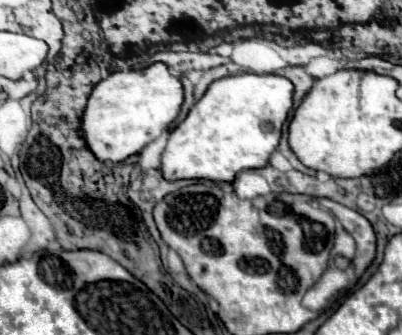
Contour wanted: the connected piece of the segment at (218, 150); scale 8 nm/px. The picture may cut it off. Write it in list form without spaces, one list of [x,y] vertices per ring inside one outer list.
[[[239,73],[213,81],[201,101],[193,105],[187,119],[181,121],[167,139],[163,151],[161,171],[165,179],[209,179],[209,181],[233,181],[233,177],[243,169],[261,169],[269,163],[271,153],[279,147],[281,129],[293,107],[295,85],[281,75],[257,75]]]

